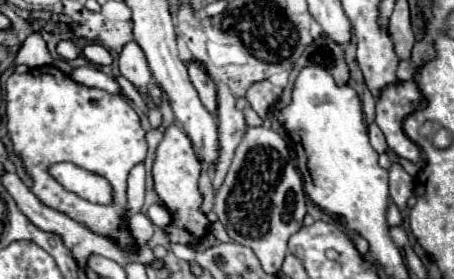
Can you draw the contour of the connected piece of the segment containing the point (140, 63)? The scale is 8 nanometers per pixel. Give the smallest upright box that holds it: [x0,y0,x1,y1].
[119,41,151,95]

